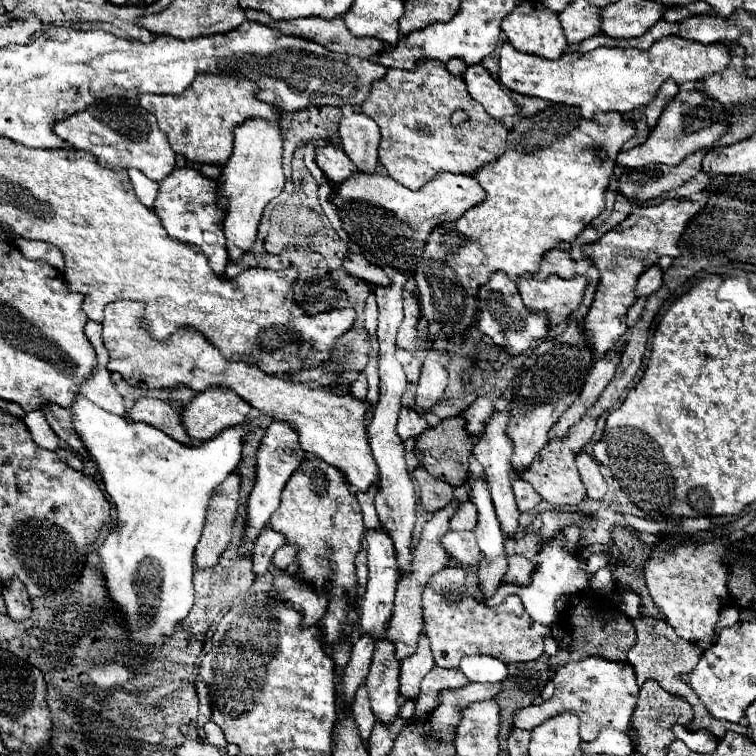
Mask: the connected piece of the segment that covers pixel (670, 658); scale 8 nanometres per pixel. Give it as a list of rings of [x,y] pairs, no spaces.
[[[653,616],[635,618],[633,624],[635,624],[635,630],[637,630],[637,644],[629,650],[627,662],[633,664],[633,668],[635,668],[635,672],[637,672],[637,684],[639,684],[639,686],[643,686],[645,680],[653,678],[653,680],[657,680],[667,692],[683,696],[683,698],[693,706],[693,710],[695,710],[695,716],[693,716],[693,722],[691,722],[691,730],[705,728],[705,730],[713,732],[717,738],[723,738],[727,730],[735,730],[735,732],[739,732],[739,734],[747,734],[747,730],[745,730],[741,724],[731,724],[731,722],[727,722],[727,720],[717,720],[717,718],[713,718],[713,716],[707,712],[707,708],[699,702],[699,696],[689,688],[689,684],[685,684],[685,682],[681,680],[681,674],[691,672],[691,670],[697,666],[697,662],[699,662],[699,658],[701,658],[701,654],[703,654],[695,644],[691,644],[691,642],[679,638],[679,636],[675,634],[675,630],[673,630],[665,620],[657,620],[657,618],[653,618]]]

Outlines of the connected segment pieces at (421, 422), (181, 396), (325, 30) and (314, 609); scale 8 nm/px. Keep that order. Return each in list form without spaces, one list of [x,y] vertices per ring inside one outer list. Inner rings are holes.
[[[401,408],[399,412],[399,424],[397,424],[397,434],[401,440],[415,438],[427,428],[427,420],[423,414],[419,414],[415,408]]]
[[[179,386],[179,388],[173,388],[171,392],[169,392],[169,396],[171,396],[171,400],[175,398],[175,400],[179,400],[179,402],[191,402],[191,398],[195,396],[197,392],[195,390],[191,390],[191,388],[187,388],[187,386]]]
[[[297,18],[297,20],[279,20],[275,22],[275,28],[279,28],[287,36],[297,38],[315,38],[315,42],[327,46],[333,52],[345,52],[359,58],[373,58],[377,52],[383,50],[383,42],[375,38],[357,38],[353,36],[343,18]]]
[[[291,574],[275,576],[273,586],[281,600],[291,602],[293,608],[303,614],[303,626],[321,626],[321,618],[327,610],[325,596],[319,596],[307,582]]]

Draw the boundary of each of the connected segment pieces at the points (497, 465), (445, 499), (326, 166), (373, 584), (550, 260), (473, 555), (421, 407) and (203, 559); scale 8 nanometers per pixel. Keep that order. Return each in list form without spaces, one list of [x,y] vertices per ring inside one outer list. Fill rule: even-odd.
[[[495,410],[493,416],[485,422],[483,426],[483,434],[477,436],[477,442],[473,444],[473,454],[475,458],[481,462],[483,470],[485,470],[485,476],[487,476],[487,484],[489,484],[489,490],[491,490],[491,496],[493,496],[493,504],[495,504],[495,510],[497,510],[497,518],[501,522],[501,528],[503,528],[503,534],[509,536],[513,534],[519,524],[519,510],[515,506],[515,498],[511,494],[511,438],[507,438],[507,422],[509,422],[509,410]]]
[[[421,466],[415,468],[415,470],[411,472],[411,476],[413,476],[413,478],[417,480],[417,484],[419,484],[423,510],[427,510],[427,512],[437,512],[437,510],[441,510],[441,508],[445,508],[447,504],[453,502],[453,488],[451,488],[447,482],[431,476],[425,468],[421,468]]]
[[[327,144],[317,148],[315,152],[315,162],[317,166],[323,170],[323,174],[327,176],[327,180],[331,184],[341,184],[345,182],[351,174],[357,172],[355,164],[347,158],[347,154],[341,150],[341,146],[337,144]]]
[[[383,528],[365,532],[369,578],[361,600],[361,612],[367,606],[393,606],[393,594],[399,580],[395,548],[391,536]]]
[[[549,250],[545,256],[543,256],[543,262],[541,262],[541,268],[537,274],[533,274],[535,280],[545,280],[549,276],[561,276],[561,278],[573,278],[575,276],[575,260],[563,252],[563,250]]]
[[[447,532],[441,538],[441,544],[447,554],[459,560],[463,566],[475,566],[481,560],[481,550],[475,542],[473,532]]]
[[[427,350],[427,356],[421,366],[421,378],[417,384],[415,400],[417,400],[417,410],[427,412],[435,402],[443,398],[443,392],[447,388],[447,368],[443,366],[443,358],[449,352],[445,350]]]
[[[233,472],[227,476],[227,480],[219,486],[215,496],[211,498],[203,536],[195,548],[197,568],[215,566],[225,548],[229,546],[239,508],[239,490],[241,490],[241,476]]]

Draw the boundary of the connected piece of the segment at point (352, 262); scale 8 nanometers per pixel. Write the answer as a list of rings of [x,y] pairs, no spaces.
[[[347,254],[345,256],[345,264],[343,268],[355,276],[355,278],[361,278],[369,284],[375,284],[375,286],[389,286],[389,278],[383,274],[383,270],[379,270],[379,266],[371,264],[367,258],[363,258],[363,254]]]

